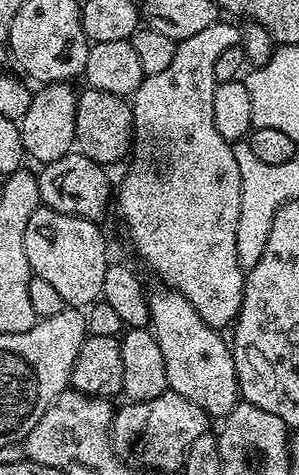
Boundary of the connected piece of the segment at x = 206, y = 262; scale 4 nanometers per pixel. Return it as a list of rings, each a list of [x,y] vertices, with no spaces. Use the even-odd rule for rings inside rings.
[[[220,19],[217,23],[206,26],[199,30],[198,33],[194,33],[193,36],[181,40],[176,46],[174,60],[170,63],[169,68],[167,68],[165,72],[145,76],[143,82],[140,83],[139,88],[135,91],[130,101],[132,105],[132,115],[135,117],[135,125],[139,132],[146,131],[149,133],[155,145],[166,155],[166,163],[164,167],[158,171],[157,159],[152,155],[150,150],[144,150],[141,155],[135,159],[121,185],[119,183],[116,195],[116,203],[118,207],[120,205],[130,241],[145,265],[157,275],[163,282],[161,283],[163,286],[166,286],[169,290],[180,292],[183,296],[187,297],[187,300],[194,305],[195,311],[199,313],[204,323],[217,329],[224,329],[224,326],[227,328],[230,324],[235,322],[237,313],[241,307],[245,276],[237,253],[238,216],[239,210],[241,209],[241,170],[238,168],[238,161],[234,158],[231,144],[226,142],[218,129],[214,127],[214,89],[217,85],[216,78],[213,77],[214,63],[223,50],[239,46],[240,44],[241,28],[238,25],[236,27],[232,23],[235,22]]]

